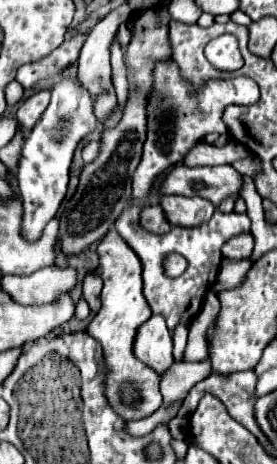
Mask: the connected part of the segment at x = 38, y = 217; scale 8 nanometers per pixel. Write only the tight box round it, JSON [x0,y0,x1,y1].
[18,75,96,243]

